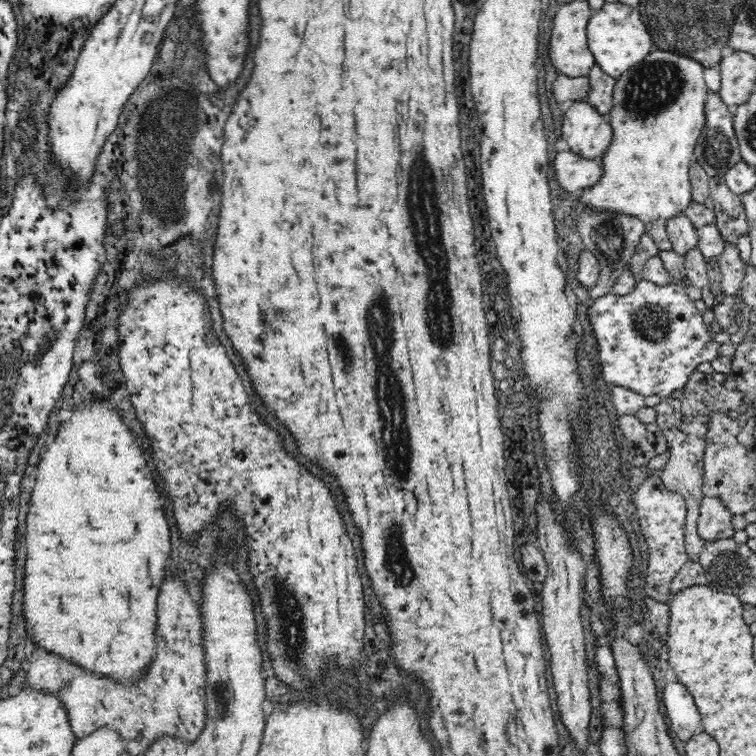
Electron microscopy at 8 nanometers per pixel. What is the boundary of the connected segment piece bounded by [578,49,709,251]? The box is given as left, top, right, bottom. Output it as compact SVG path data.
M654 49L641 63L623 72L616 79L612 110L606 115L613 130L613 137L607 152L601 157L601 179L578 193L581 207L638 217L644 223L645 233L654 239L654 244L660 251L672 251L665 230L666 224L682 214L693 201L689 177L690 163L694 160L696 144L704 132L706 96L709 92L702 77L703 70L703 64L694 58Z

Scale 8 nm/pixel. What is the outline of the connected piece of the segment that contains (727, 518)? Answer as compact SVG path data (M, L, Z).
M704 496L699 506L697 531L700 538L706 541L716 541L732 537L735 532L732 527L732 514L719 496Z

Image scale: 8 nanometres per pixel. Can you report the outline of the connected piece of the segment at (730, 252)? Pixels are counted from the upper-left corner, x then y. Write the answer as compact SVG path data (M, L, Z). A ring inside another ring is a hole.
M725 241L724 250L719 256L722 297L725 295L736 295L742 290L746 267L736 245Z

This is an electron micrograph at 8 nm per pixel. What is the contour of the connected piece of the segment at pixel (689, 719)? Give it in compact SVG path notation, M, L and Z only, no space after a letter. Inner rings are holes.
M678 682L670 683L662 694L662 704L666 708L670 736L674 741L688 742L700 728L700 714L690 692Z

